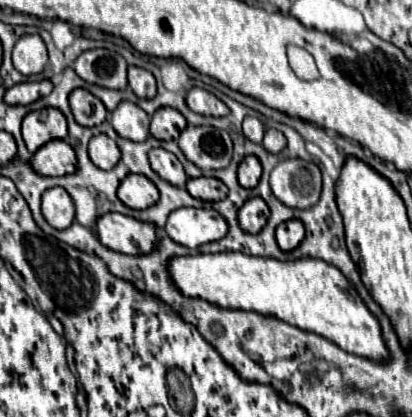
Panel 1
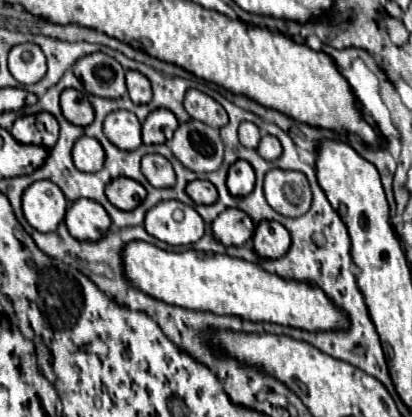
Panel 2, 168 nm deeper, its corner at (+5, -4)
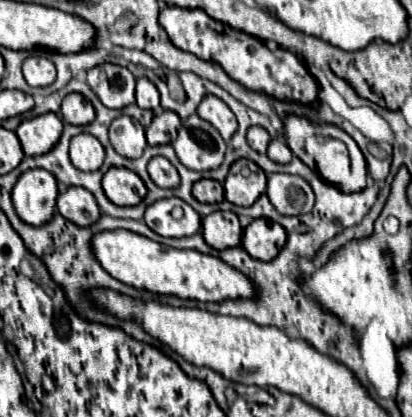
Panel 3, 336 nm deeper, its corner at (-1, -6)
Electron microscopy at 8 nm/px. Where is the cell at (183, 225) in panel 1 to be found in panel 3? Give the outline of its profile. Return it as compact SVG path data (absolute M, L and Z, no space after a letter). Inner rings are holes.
M173 196L151 204L145 210L145 224L161 236L183 238L199 232L201 216L187 202Z

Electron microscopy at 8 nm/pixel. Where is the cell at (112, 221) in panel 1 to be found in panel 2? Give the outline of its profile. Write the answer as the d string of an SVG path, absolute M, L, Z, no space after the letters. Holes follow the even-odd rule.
M81 198L69 204L65 224L73 238L81 242L99 242L101 238L107 236L113 222L101 204Z

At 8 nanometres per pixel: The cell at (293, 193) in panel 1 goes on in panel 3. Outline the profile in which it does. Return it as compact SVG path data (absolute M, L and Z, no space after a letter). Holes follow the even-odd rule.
M269 174L267 198L281 216L307 214L315 204L309 182L293 174Z

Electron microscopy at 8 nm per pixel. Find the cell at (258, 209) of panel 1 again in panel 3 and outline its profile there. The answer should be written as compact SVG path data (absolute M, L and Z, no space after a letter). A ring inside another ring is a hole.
M213 212L201 220L203 240L215 250L239 246L241 232L243 228L233 212Z

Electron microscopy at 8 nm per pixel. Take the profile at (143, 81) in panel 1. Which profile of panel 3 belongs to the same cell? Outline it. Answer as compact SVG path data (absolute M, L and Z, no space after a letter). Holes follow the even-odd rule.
M147 78L137 80L137 106L145 108L145 110L151 110L153 114L157 114L161 110L159 92L157 92L155 84L149 82Z

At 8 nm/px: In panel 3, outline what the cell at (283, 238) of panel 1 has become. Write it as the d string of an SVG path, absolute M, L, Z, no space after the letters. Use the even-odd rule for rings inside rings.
M255 218L249 226L243 228L241 244L257 260L273 260L283 248L287 234L281 224L269 218Z

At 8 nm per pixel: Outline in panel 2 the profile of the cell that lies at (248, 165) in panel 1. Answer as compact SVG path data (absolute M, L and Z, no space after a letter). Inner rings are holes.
M237 160L229 168L227 188L233 196L247 196L255 186L255 172L247 160Z

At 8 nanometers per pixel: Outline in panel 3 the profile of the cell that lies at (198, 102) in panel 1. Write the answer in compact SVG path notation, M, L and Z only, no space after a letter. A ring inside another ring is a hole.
M205 96L203 102L199 104L197 114L199 114L203 120L211 122L211 124L221 132L221 136L223 136L225 142L227 142L227 140L235 134L235 130L237 130L235 114L233 114L233 112L229 110L229 106L227 106L223 100L219 100L217 96Z

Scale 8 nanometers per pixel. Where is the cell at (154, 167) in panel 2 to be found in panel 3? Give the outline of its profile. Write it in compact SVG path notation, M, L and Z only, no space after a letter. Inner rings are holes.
M155 156L149 160L147 172L151 176L151 180L159 186L159 188L177 188L179 186L179 172L175 170L175 166L163 158L163 156Z

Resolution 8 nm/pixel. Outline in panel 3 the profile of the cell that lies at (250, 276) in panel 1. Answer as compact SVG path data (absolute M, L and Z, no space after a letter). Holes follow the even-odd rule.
M105 230L91 236L91 252L95 260L117 280L149 290L155 294L173 294L179 298L191 298L199 302L223 302L227 298L251 298L255 288L251 280L239 276L235 268L227 268L223 260L201 254L197 250L179 250L159 242L153 242L141 234L129 230Z

